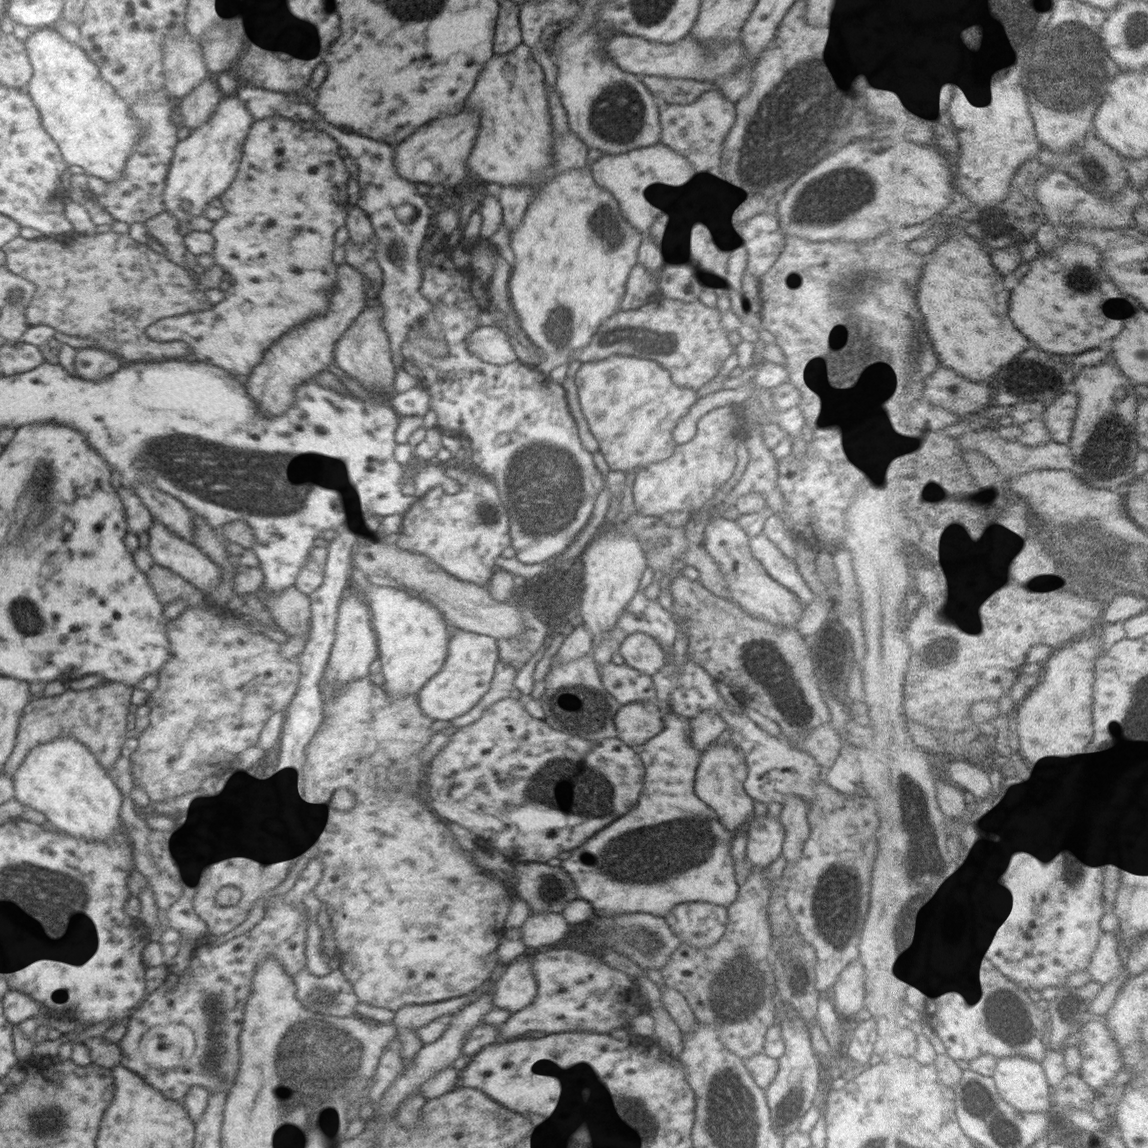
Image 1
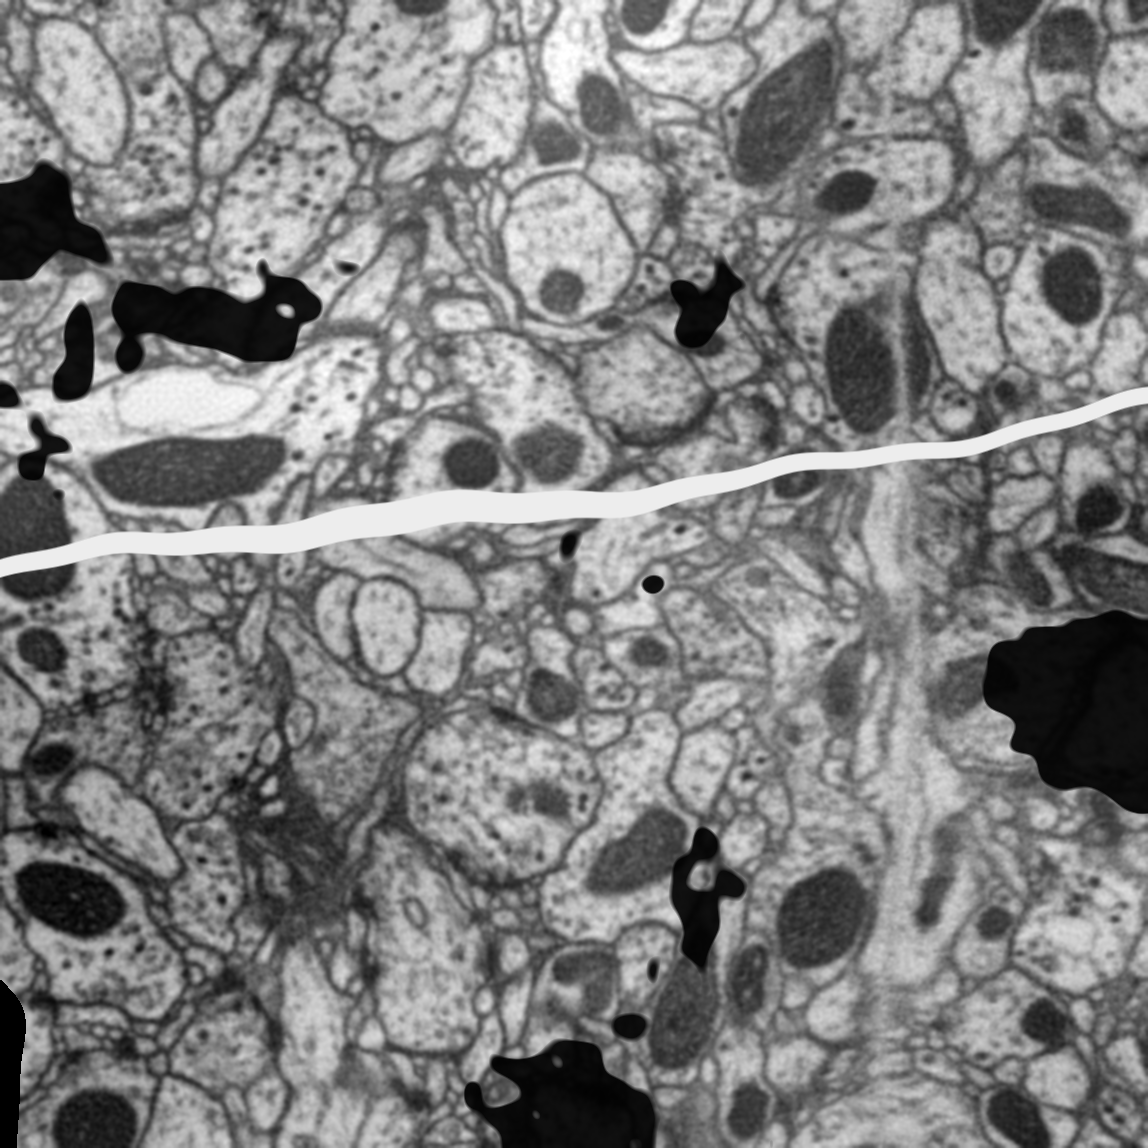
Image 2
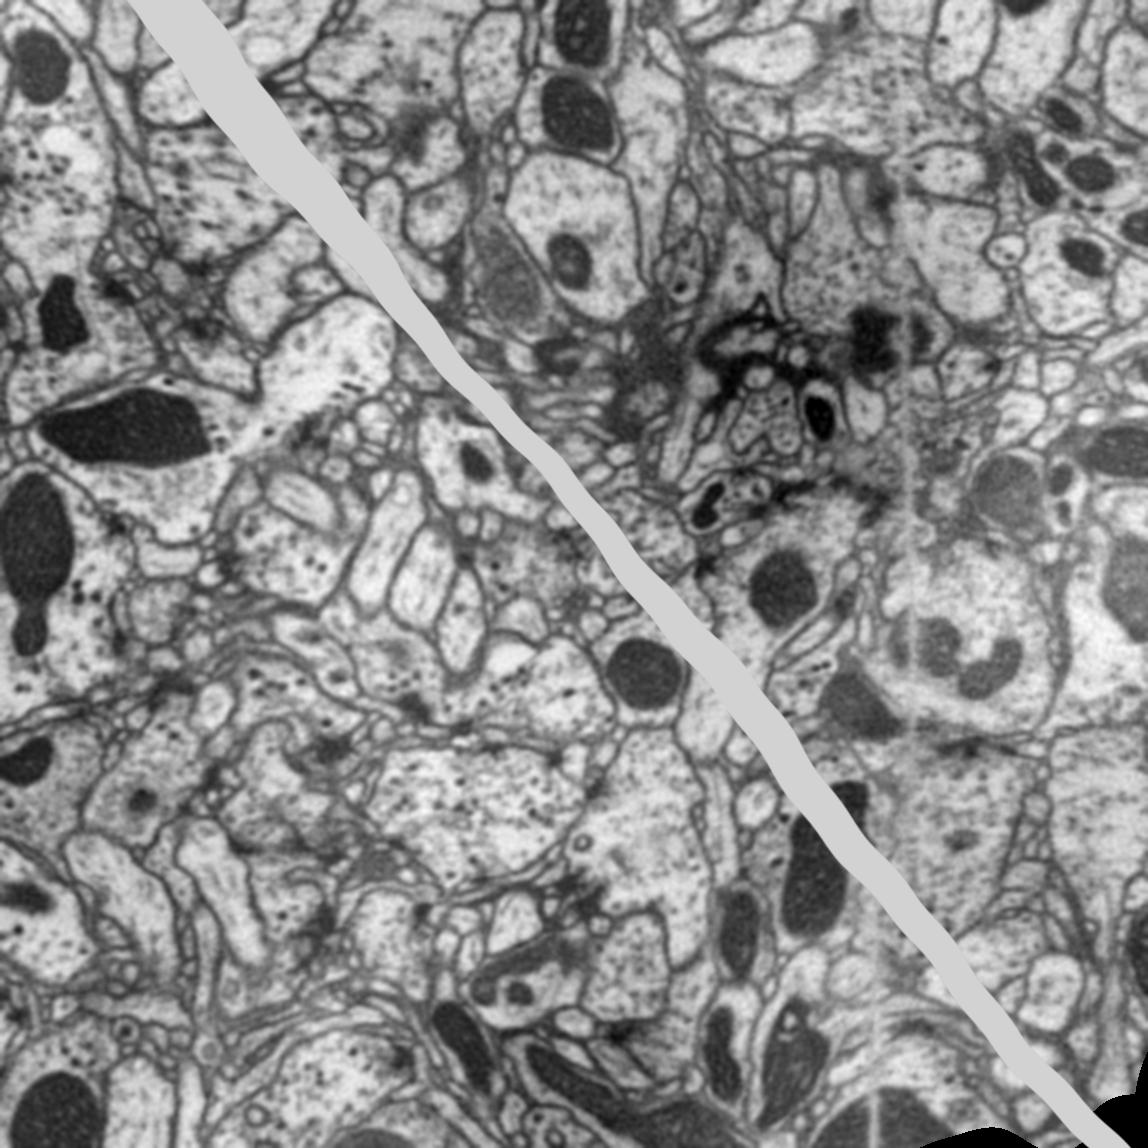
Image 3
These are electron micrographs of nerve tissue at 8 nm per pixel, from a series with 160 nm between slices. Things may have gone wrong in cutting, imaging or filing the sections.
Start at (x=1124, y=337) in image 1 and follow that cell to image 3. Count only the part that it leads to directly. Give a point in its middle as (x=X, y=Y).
(x=1138, y=279)

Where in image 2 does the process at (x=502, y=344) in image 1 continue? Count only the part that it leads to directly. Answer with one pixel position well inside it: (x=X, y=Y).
(x=451, y=315)

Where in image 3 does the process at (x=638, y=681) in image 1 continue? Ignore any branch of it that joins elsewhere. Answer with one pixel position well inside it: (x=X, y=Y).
(x=555, y=687)

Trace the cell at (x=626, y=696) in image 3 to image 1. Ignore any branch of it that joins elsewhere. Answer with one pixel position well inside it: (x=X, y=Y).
(x=641, y=652)

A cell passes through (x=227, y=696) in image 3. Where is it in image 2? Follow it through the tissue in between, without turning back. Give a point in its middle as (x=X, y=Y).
(x=250, y=641)

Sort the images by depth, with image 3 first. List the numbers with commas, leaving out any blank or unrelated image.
3, 2, 1

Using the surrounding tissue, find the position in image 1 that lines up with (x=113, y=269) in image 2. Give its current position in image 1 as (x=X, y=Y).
(x=110, y=262)

